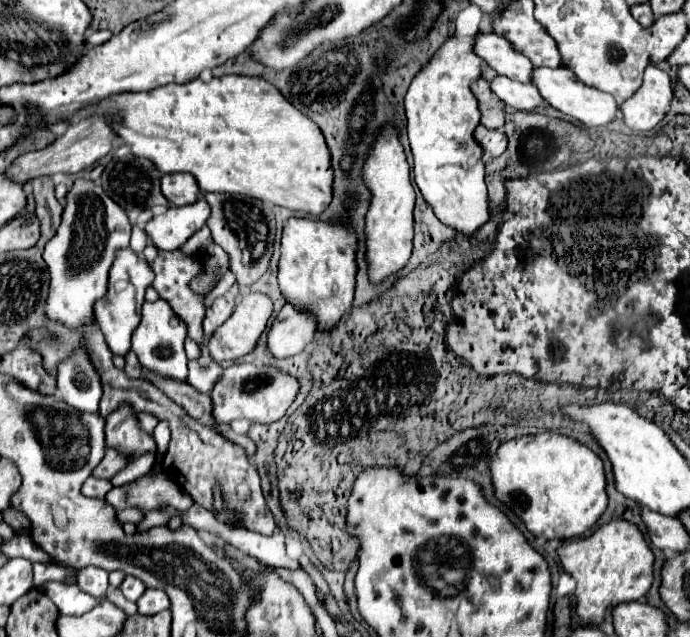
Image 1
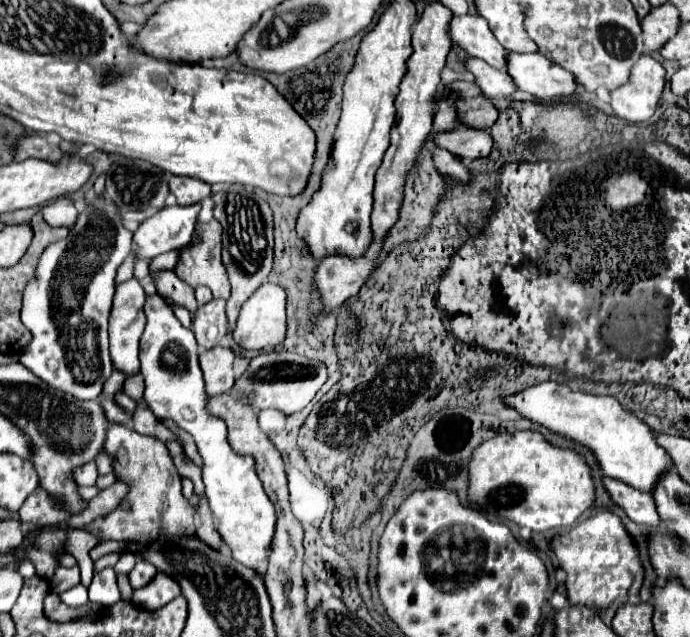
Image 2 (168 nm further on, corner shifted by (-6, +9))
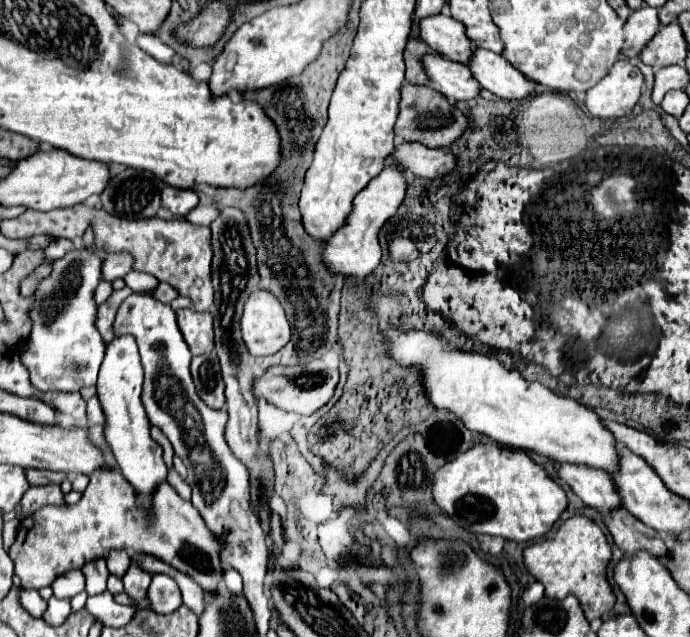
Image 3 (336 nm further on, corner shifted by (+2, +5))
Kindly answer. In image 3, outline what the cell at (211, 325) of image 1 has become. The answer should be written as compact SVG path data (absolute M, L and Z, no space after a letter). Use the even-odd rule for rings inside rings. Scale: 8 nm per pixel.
M192 309L176 311L178 327L184 335L184 341L192 355L204 355L214 349L214 331L212 331L212 315L196 313Z

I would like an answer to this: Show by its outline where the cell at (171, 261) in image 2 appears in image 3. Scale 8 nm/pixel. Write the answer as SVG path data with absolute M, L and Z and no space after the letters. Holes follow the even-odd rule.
M132 271L124 277L124 283L134 291L148 291L158 285L156 277L148 277L148 273L132 273Z

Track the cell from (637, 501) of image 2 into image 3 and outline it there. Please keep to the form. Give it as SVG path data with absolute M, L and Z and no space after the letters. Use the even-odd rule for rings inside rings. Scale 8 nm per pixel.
M554 463L558 477L570 485L570 489L590 507L604 513L604 509L616 509L620 505L620 495L612 485L612 479L606 471L594 469L588 465L572 463Z

